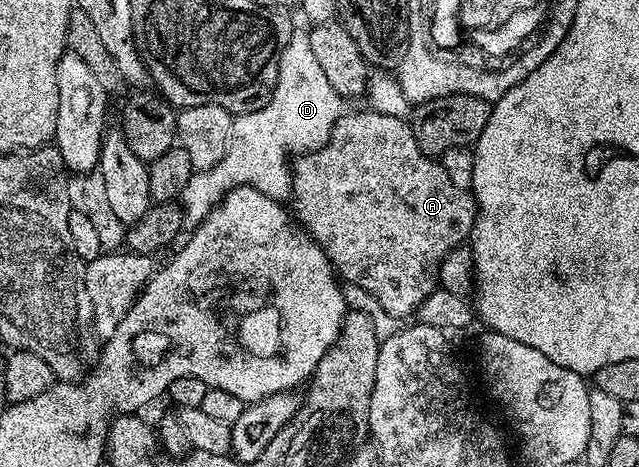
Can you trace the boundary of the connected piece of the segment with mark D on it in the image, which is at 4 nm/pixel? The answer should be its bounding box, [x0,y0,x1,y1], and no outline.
[180,30,344,230]

